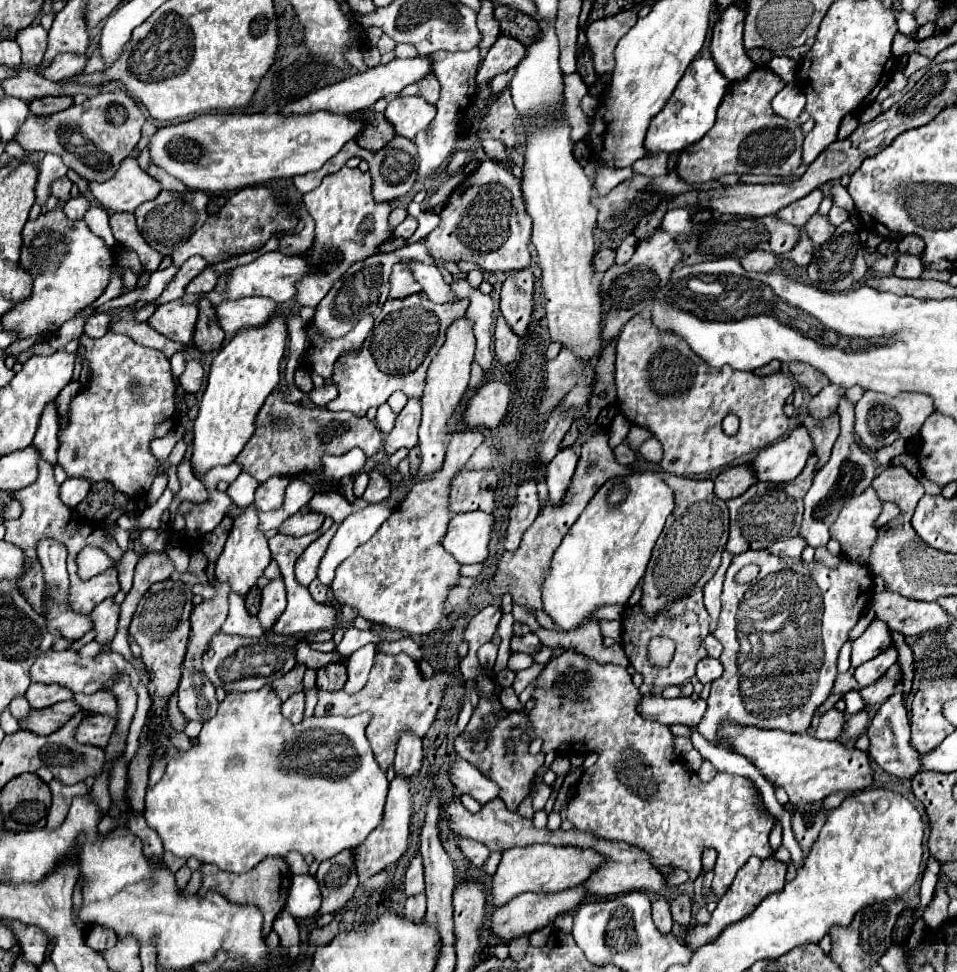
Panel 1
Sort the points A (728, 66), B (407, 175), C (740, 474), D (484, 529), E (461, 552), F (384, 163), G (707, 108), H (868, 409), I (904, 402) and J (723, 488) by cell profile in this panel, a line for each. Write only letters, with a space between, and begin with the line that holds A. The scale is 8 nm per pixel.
A
B F
C J
D E
G
H I

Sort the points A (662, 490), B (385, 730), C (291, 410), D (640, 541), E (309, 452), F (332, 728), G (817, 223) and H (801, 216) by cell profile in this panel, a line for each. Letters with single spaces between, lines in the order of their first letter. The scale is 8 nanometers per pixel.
A D
B
C E
F
G
H

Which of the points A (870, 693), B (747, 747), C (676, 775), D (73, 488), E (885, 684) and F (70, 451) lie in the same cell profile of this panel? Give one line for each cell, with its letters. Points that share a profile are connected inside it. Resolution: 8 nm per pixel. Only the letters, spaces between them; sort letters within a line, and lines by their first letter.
A E
B
C
D
F

